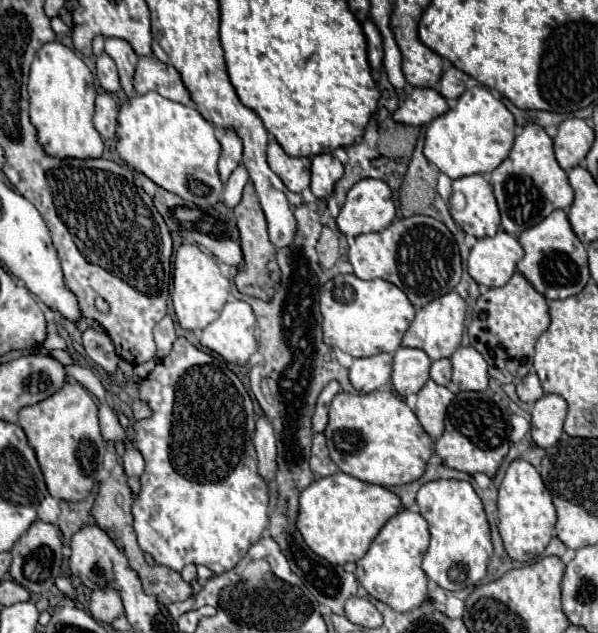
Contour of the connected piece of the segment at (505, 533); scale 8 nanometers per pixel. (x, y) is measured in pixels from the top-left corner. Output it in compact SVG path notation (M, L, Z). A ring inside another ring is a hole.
M512 461L498 493L498 531L506 553L514 561L534 561L544 553L556 525L552 497L544 487L538 471L528 461Z

